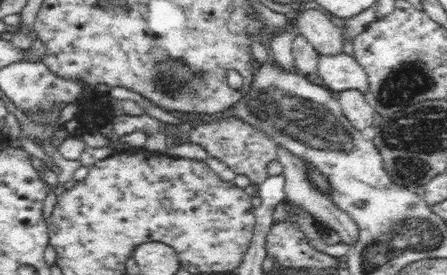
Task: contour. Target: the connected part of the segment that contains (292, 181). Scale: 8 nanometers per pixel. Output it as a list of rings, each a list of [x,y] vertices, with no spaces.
[[[278,146],[278,160],[283,166],[283,176],[285,176],[285,195],[289,202],[300,205],[303,210],[308,211],[313,218],[327,225],[331,230],[337,232],[341,237],[341,242],[353,245],[359,241],[359,227],[355,221],[349,217],[348,213],[339,209],[329,194],[319,191],[311,182],[308,176],[308,168],[299,156],[289,152],[289,150]]]

